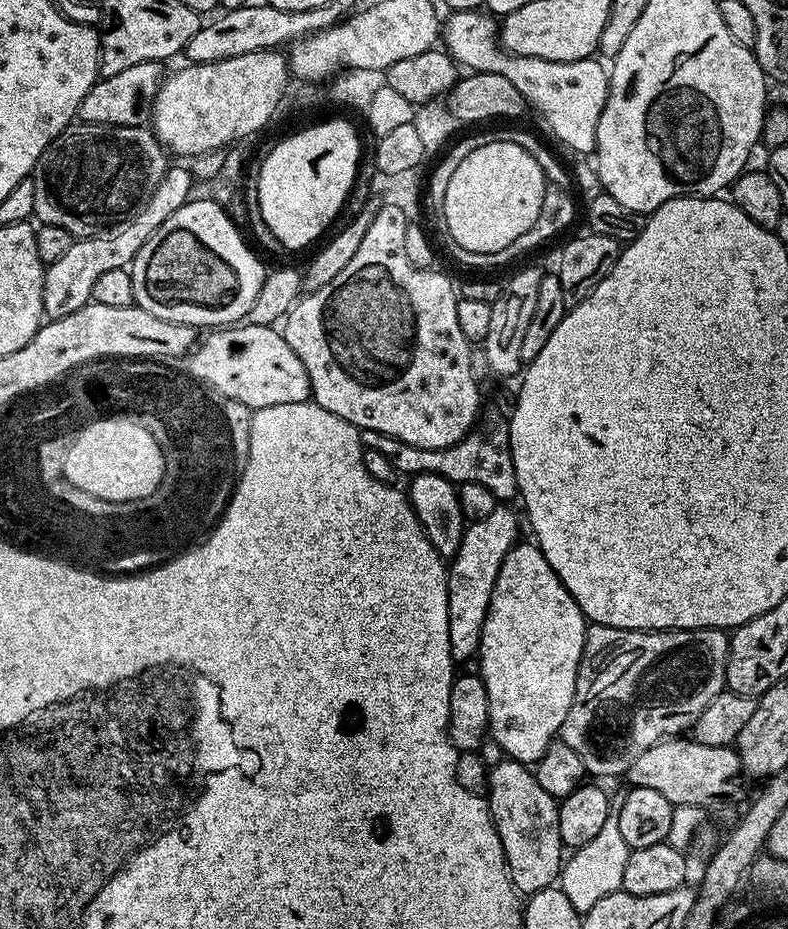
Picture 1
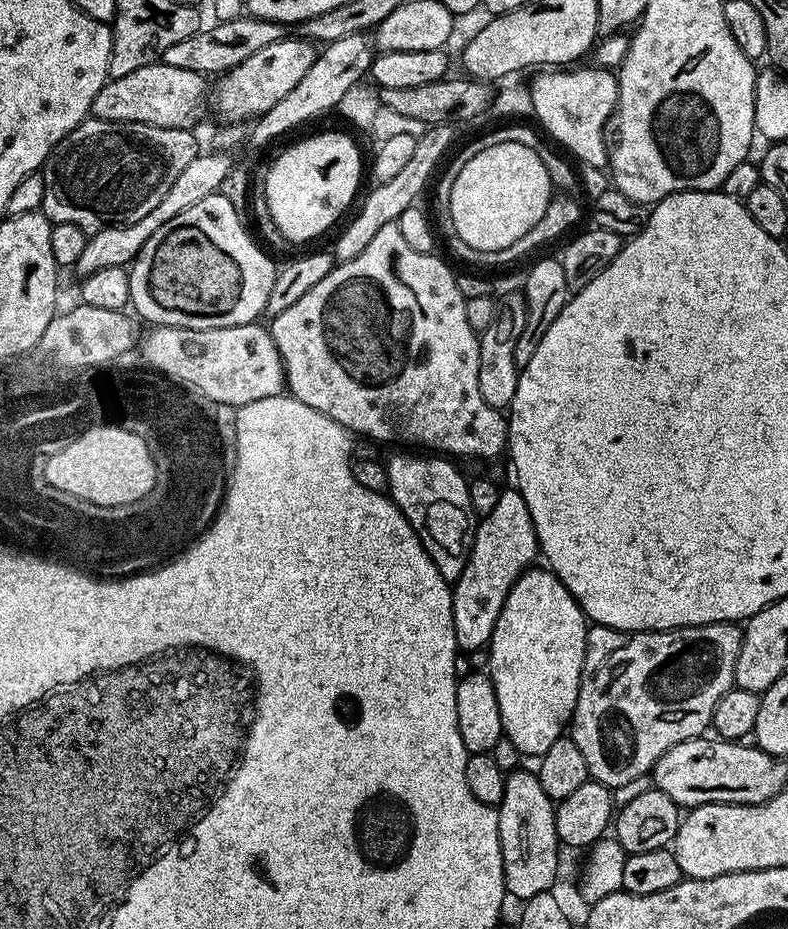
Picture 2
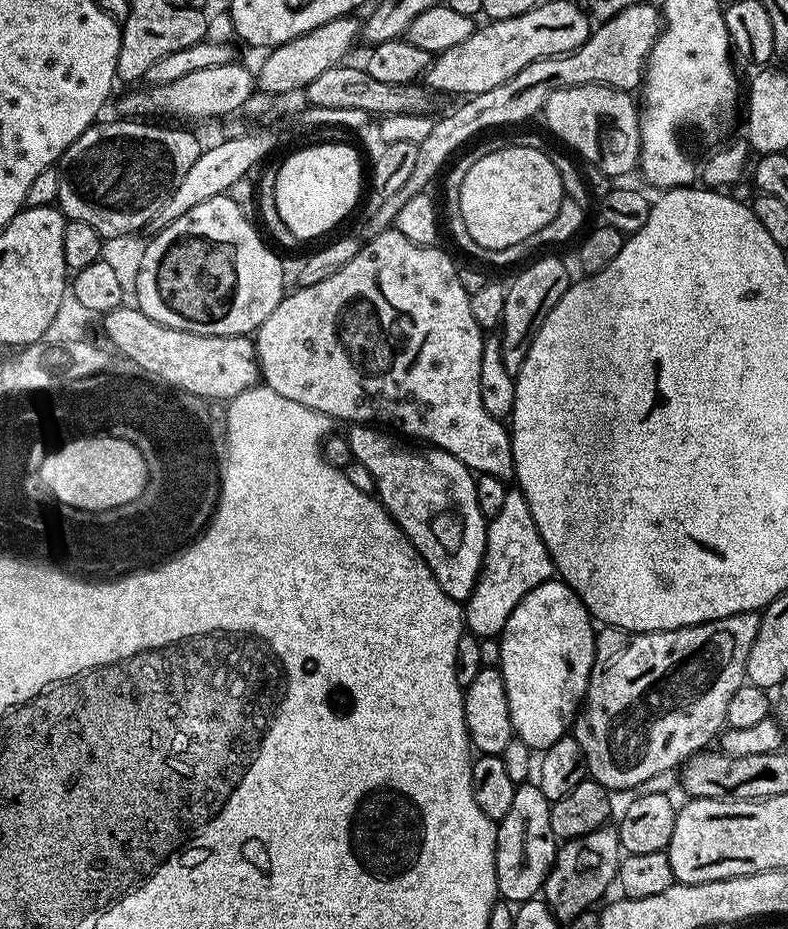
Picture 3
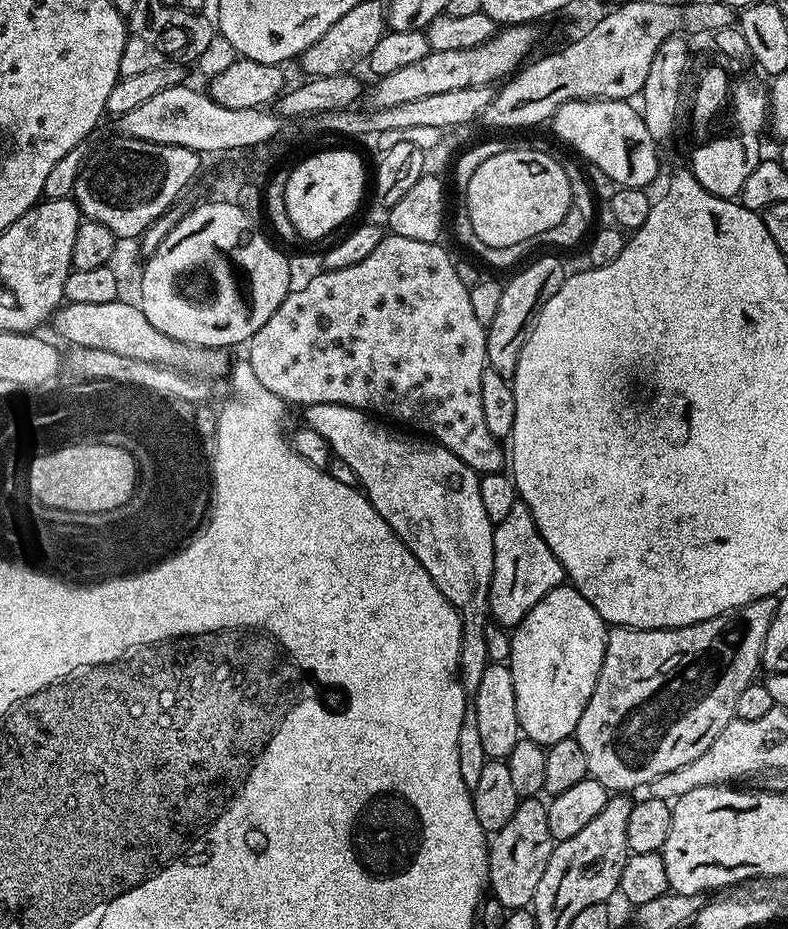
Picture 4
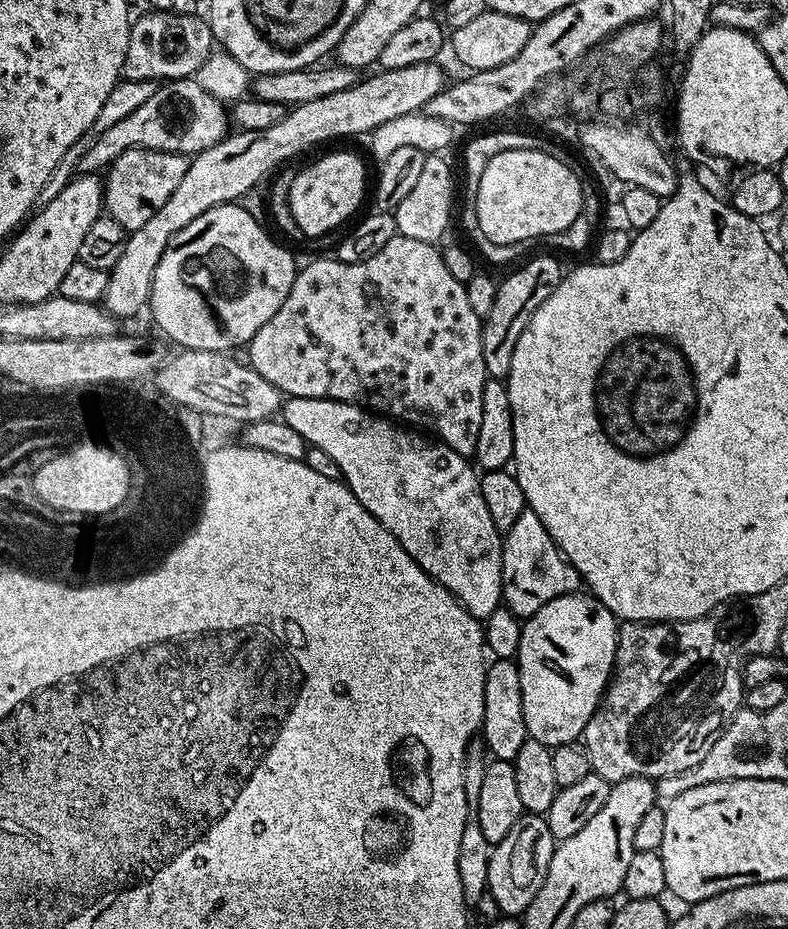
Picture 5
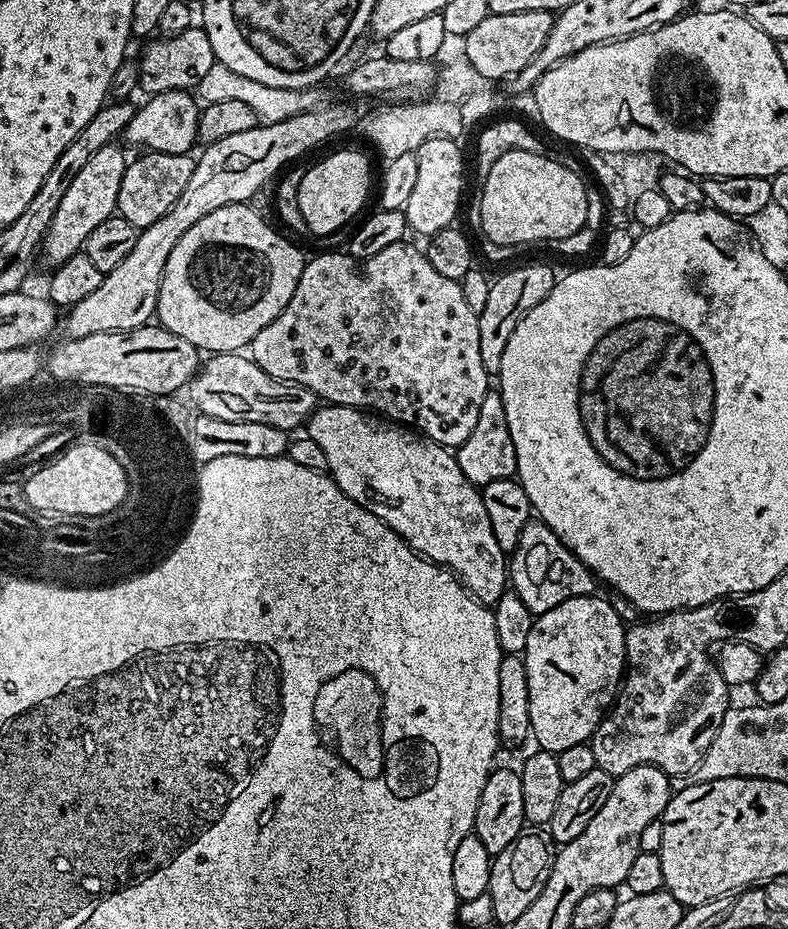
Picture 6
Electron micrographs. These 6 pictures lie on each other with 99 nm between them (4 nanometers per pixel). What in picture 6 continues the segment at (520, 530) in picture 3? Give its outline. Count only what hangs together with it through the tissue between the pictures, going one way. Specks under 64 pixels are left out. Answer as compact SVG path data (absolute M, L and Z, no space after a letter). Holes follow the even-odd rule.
M529 519L526 526L522 526L522 538L518 538L516 551L510 556L510 588L516 592L527 610L533 617L546 614L546 610L554 610L554 606L562 606L569 598L591 596L597 591L598 584L592 572L570 549L557 538L557 536L539 520Z

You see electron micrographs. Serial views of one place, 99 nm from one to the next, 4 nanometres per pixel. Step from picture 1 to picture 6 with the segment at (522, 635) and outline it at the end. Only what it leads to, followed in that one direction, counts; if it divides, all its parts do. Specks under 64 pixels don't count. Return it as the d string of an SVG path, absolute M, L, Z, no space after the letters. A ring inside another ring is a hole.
M600 594L569 598L562 606L546 610L546 614L535 617L532 629L523 650L526 666L526 686L530 686L531 739L535 747L557 753L569 746L587 744L594 730L602 723L612 707L622 683L624 669L625 621L614 610L611 599L603 600Z

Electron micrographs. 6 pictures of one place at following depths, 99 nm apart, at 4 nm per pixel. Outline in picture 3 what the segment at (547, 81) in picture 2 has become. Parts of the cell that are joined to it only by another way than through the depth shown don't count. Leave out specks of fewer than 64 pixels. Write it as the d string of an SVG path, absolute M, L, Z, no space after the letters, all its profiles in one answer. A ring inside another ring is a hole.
M602 84L574 85L550 94L542 109L542 117L549 130L578 155L585 156L591 167L602 170L607 176L619 178L627 172L635 173L640 166L640 114L637 101L632 101L630 97L627 91Z

